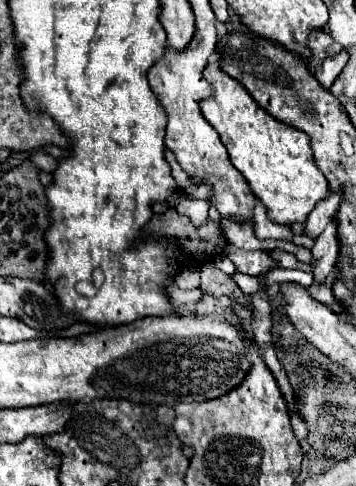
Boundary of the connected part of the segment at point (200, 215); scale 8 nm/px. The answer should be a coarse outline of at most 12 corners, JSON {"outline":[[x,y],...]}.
{"outline":[[174,192],[168,204],[186,214],[196,226],[206,222],[206,200]]}

